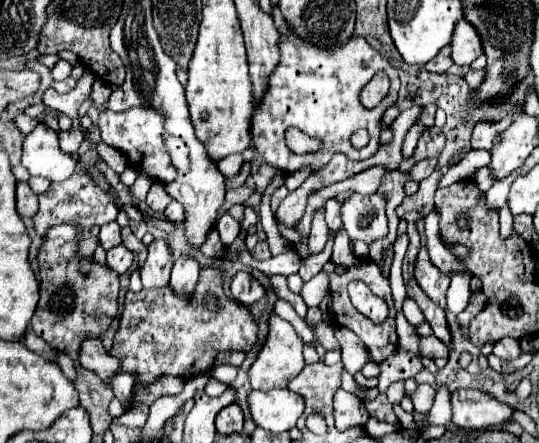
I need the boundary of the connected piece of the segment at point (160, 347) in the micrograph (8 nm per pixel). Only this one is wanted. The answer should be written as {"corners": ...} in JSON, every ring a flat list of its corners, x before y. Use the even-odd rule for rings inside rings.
{"corners":[[206,268,200,272,200,280,192,302,174,296,174,292,168,286,142,290,138,294,128,292,110,354,120,358,122,372,138,374,136,382,154,382,164,374,174,374,186,380,194,374,210,370,212,360,220,352,250,352,256,342,256,332,258,326,252,320,246,306,226,298,222,272,216,268],[206,296,214,296,218,300,216,312,206,308]]}

